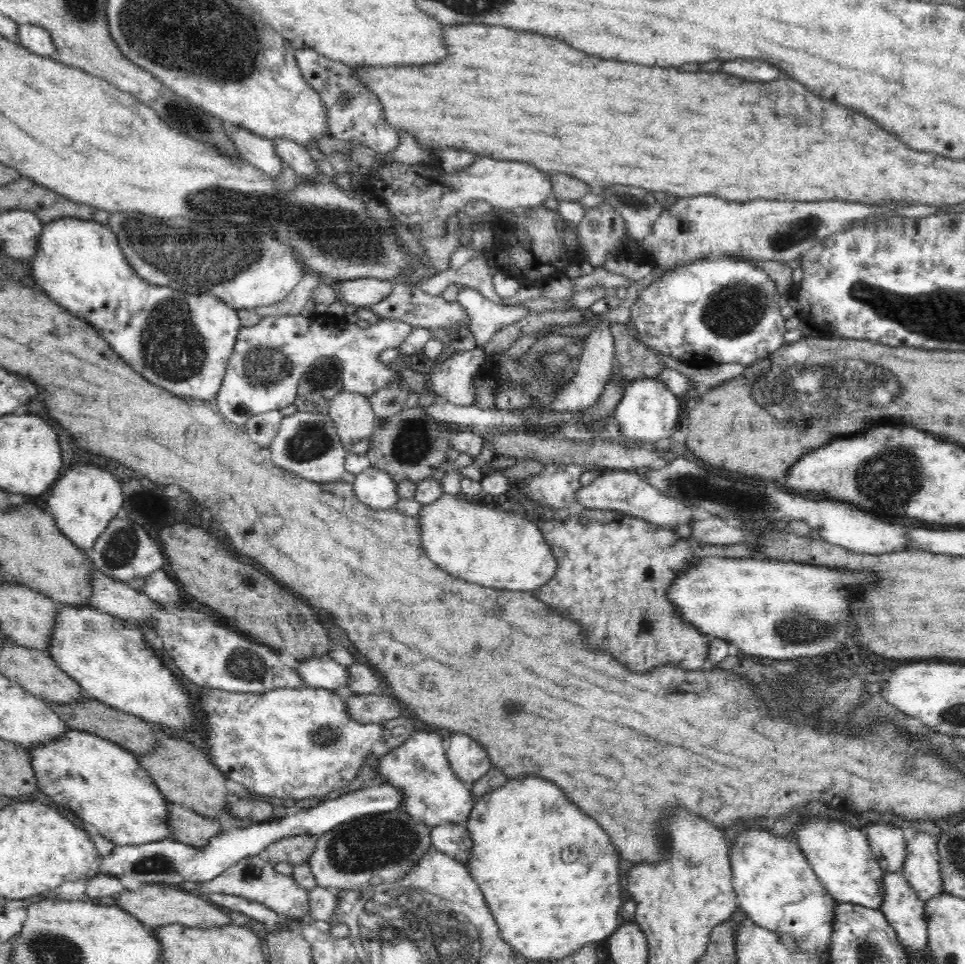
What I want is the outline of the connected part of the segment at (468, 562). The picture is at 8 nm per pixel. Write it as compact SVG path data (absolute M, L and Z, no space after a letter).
M444 493L439 499L420 507L419 525L421 547L428 558L452 576L468 582L478 582L492 588L528 591L540 588L555 575L557 562L552 549L545 542L538 522L526 520L526 514L516 514L504 506L489 508L464 496Z

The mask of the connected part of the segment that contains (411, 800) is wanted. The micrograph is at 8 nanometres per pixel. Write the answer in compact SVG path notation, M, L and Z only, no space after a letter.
M414 732L402 746L392 749L378 762L378 773L384 782L396 787L405 796L402 810L430 828L444 823L466 824L476 802L471 792L472 784L462 782L452 771L444 742L440 734Z

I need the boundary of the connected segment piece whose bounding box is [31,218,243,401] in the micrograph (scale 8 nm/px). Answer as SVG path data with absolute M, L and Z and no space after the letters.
M63 218L45 223L31 262L36 285L62 308L76 316L82 314L82 318L88 320L87 323L104 336L120 358L138 374L179 398L214 401L243 328L236 310L211 295L192 296L182 290L155 286L140 279L125 261L117 236L107 225L94 220Z

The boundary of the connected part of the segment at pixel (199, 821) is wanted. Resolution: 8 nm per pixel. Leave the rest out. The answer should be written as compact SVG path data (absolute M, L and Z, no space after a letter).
M178 803L168 804L168 825L170 838L192 847L205 847L208 841L222 833L217 820L205 818Z

